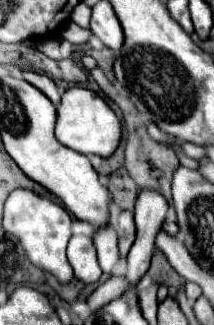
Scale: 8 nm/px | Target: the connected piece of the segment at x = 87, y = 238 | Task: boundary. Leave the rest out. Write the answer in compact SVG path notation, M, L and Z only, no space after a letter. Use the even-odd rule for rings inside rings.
M73 218L72 236L69 247L67 247L67 257L75 271L75 277L83 283L95 283L103 273L97 263L97 257L95 257L93 234L94 229L89 223ZM80 223L84 223L85 226L81 228Z

